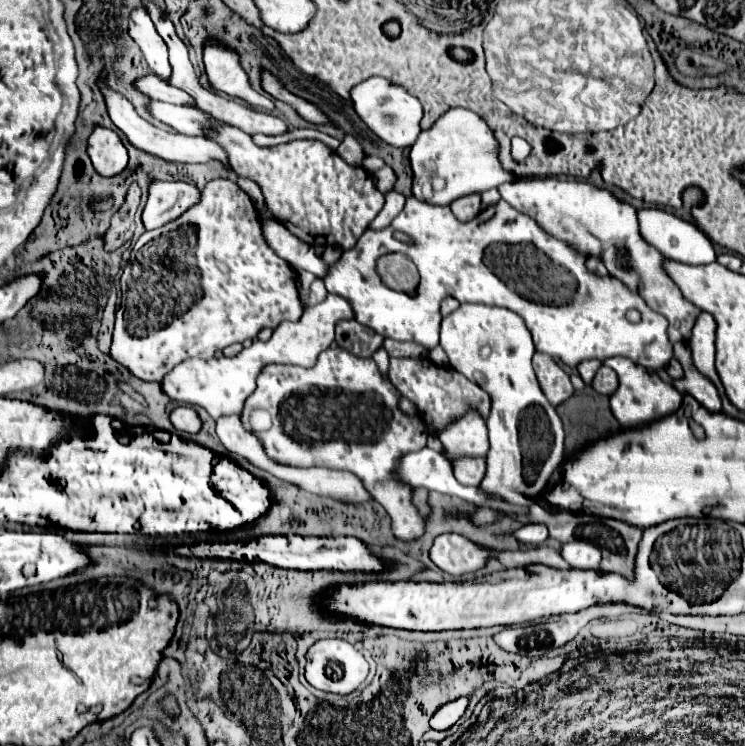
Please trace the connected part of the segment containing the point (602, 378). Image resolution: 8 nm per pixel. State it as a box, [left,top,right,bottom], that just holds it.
[592,366,618,396]

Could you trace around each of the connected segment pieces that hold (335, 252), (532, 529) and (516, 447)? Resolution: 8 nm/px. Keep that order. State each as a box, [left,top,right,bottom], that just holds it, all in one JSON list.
[[260,218,342,278],[516,524,549,544],[440,304,564,504]]

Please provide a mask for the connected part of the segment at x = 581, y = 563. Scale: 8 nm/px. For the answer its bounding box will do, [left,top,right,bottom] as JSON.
[564,540,602,570]

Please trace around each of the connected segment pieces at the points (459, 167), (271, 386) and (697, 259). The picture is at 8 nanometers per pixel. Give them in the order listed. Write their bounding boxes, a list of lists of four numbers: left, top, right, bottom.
[[410,108,514,206],[242,346,428,540],[638,208,716,264]]

